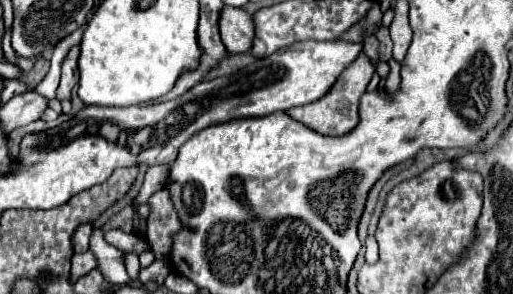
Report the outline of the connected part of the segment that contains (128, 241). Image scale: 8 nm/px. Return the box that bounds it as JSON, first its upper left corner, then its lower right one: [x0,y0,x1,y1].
[105,230,147,254]

